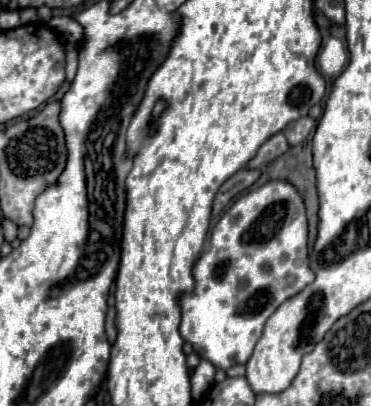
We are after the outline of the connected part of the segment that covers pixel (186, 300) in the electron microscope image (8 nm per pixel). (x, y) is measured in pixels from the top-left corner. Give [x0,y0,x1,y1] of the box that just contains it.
[179,180,315,370]

